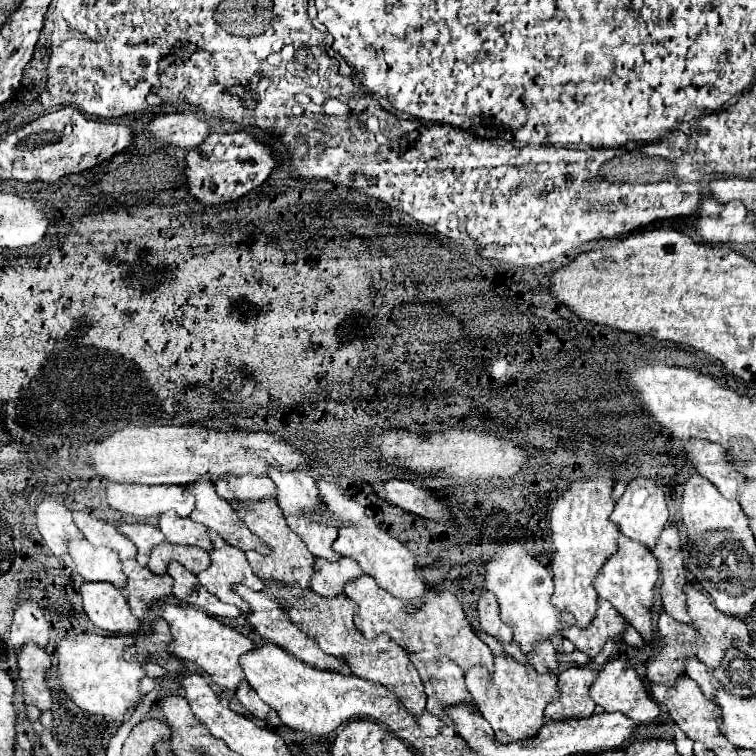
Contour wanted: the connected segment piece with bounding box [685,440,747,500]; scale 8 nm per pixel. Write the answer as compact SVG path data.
M689 440L685 442L685 452L697 472L711 480L717 490L727 498L737 498L739 486L747 480L743 474L739 474L725 458L725 452L719 444L703 442L703 440Z

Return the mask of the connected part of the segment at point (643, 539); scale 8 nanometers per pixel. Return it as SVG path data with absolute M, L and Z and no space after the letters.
M635 478L633 482L627 484L625 494L617 500L615 510L611 514L611 522L615 522L619 526L619 532L623 536L637 540L653 550L659 534L663 532L663 528L667 524L667 516L669 514L667 514L667 502L665 502L663 490L649 478Z

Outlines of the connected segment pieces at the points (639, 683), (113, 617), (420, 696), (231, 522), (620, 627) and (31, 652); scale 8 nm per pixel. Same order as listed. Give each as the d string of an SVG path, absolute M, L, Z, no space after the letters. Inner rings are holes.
M609 660L597 674L597 680L593 682L589 694L595 704L603 706L605 712L623 712L637 724L649 724L659 716L659 704L655 704L655 700L649 696L645 682L637 670L625 660Z
M87 582L81 594L83 608L97 628L119 636L131 636L141 630L141 622L131 614L123 592L109 582Z
M265 586L263 592L275 594L275 596L287 600L289 618L295 624L299 624L307 634L317 638L319 646L327 654L345 656L349 662L351 674L355 674L359 678L367 678L371 682L385 686L387 690L391 690L409 714L421 716L425 712L427 694L425 694L423 682L421 682L415 666L409 660L409 654L403 654L403 650L399 650L399 646L395 646L395 642L391 642L387 636L367 640L353 622L359 608L355 606L355 602L351 602L351 598L347 598L345 594L341 594L339 598L319 598L319 594L315 594L311 590L307 590L307 594L303 594L303 598L299 598L299 586L295 586L295 590L287 590L287 586Z
M197 482L187 486L187 490L191 490L191 494L197 498L197 508L195 514L191 514L191 520L219 532L229 544L239 546L241 550L257 550L263 556L271 554L271 548L263 544L261 538L255 538L243 520L239 520L231 502L217 496L211 482Z
M599 600L599 614L595 616L595 622L587 630L579 626L565 628L563 636L571 640L577 646L577 650L593 658L603 650L607 640L623 642L623 632L627 626L627 620L615 608L611 608L609 602Z
M31 642L23 646L23 650L19 650L17 658L19 658L19 676L23 680L25 704L33 704L41 712L51 710L51 704L55 700L53 688L49 688L47 684L47 672L53 668L51 656Z

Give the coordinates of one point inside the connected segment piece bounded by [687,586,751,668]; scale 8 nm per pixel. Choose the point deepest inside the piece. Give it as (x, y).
(721, 632)

